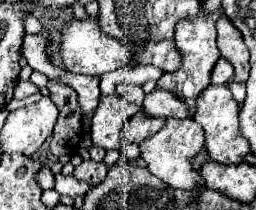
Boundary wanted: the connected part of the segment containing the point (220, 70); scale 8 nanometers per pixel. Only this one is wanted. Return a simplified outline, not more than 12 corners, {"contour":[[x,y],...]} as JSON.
{"contour":[[219,60],[213,68],[211,84],[227,84],[233,66]]}

